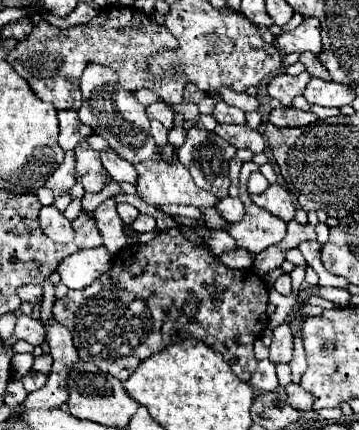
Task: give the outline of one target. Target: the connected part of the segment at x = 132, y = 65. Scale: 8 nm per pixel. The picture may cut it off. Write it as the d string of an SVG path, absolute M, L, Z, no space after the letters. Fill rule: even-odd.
M113 5L99 9L97 15L77 27L57 29L41 19L33 31L17 43L17 47L7 55L7 63L29 83L33 93L55 105L55 109L73 109L81 107L79 77L87 63L101 63L119 73L119 83L127 91L137 89L157 89L159 79L153 79L145 67L149 65L149 55L161 51L161 47L177 47L177 39L169 35L169 29L157 25L155 19L135 7Z

